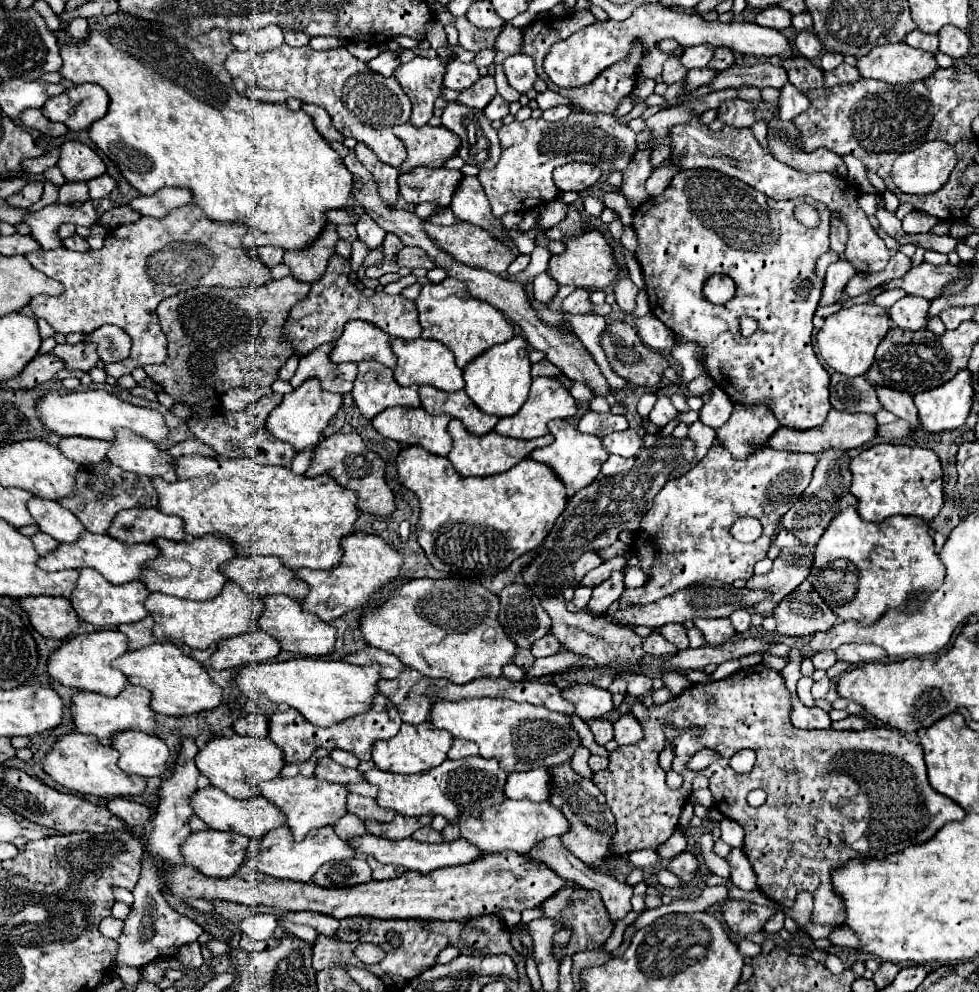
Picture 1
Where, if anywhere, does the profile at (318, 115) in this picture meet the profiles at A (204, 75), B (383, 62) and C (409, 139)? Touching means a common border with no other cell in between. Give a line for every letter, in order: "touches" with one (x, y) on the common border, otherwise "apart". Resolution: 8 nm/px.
A: touches (314, 125)
B: apart
C: apart

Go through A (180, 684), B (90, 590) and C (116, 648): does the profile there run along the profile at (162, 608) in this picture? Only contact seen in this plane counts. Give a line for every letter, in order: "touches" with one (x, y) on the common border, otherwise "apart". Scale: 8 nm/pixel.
A: touches (167, 639)
B: touches (145, 605)
C: apart

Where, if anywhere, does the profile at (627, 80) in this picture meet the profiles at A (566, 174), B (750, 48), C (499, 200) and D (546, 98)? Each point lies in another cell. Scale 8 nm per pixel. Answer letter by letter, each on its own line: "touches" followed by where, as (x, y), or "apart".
A: apart
B: touches (604, 70)
C: touches (597, 112)
D: touches (560, 94)

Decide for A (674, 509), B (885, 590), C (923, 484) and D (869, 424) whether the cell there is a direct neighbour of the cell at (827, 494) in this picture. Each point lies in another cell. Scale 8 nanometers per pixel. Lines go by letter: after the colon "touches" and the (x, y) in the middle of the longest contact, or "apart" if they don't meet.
A: touches (801, 493)
B: touches (830, 522)
C: touches (850, 484)
D: touches (833, 448)

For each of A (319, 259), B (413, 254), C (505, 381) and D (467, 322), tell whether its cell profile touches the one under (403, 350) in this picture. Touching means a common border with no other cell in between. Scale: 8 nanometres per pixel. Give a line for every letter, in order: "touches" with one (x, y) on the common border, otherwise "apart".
A: apart
B: apart
C: touches (464, 379)
D: touches (446, 347)

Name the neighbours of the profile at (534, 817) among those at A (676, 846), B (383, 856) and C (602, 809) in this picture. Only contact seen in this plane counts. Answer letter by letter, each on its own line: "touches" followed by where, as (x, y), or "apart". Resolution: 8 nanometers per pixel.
A: apart
B: touches (471, 843)
C: touches (562, 815)

